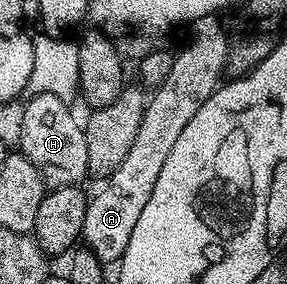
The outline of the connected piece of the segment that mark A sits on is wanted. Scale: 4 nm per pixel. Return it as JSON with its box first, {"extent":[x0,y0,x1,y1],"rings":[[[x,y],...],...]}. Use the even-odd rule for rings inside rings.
{"extent":[82,16,228,263],"rings":[[[219,16],[203,17],[191,22],[192,39],[181,53],[174,56],[174,67],[170,67],[170,75],[147,98],[142,127],[138,127],[138,135],[134,135],[134,143],[126,159],[107,178],[104,190],[92,197],[85,209],[85,223],[82,234],[83,244],[102,262],[116,263],[124,256],[130,243],[130,235],[134,235],[134,227],[146,203],[150,203],[150,191],[154,191],[154,183],[158,183],[158,175],[162,172],[162,163],[172,155],[174,143],[178,143],[178,135],[182,135],[182,127],[198,115],[198,107],[210,99],[212,92],[221,84],[228,63],[228,38],[220,26]]]}

